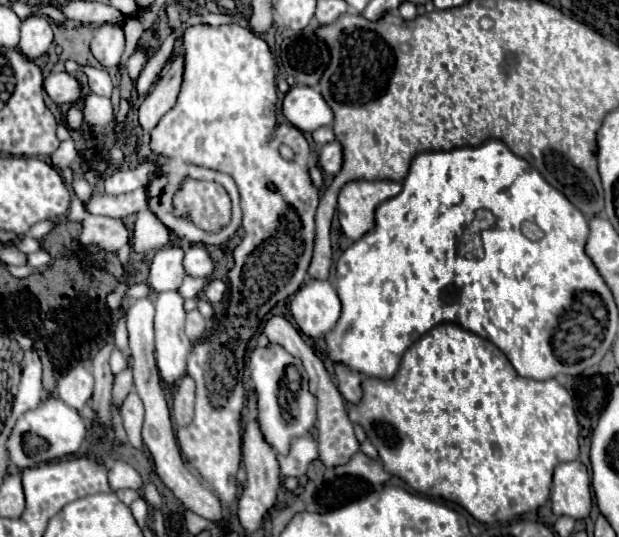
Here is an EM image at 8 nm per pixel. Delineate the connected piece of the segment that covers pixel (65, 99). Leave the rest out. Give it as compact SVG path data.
M66 71L50 73L48 77L44 77L44 91L56 105L72 105L82 99L80 83Z

